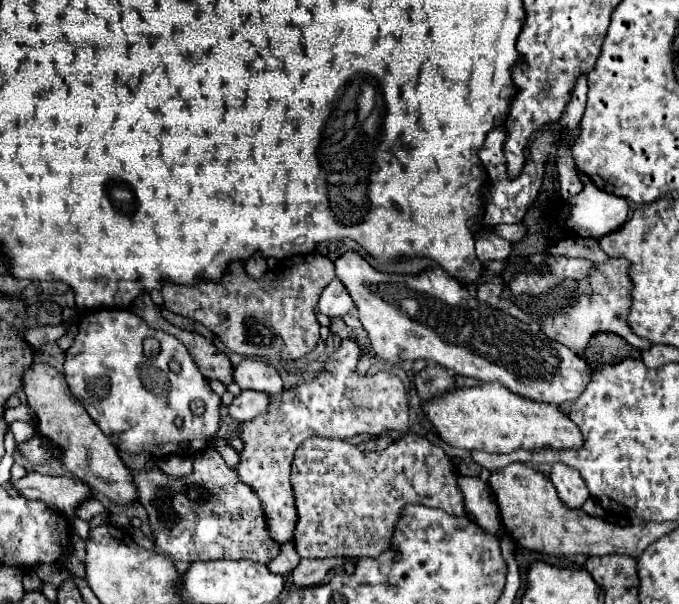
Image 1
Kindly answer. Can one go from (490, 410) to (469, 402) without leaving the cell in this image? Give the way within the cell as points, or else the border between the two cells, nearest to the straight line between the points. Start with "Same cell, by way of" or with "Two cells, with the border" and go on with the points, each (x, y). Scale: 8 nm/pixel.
Same cell, by way of (476, 395)

